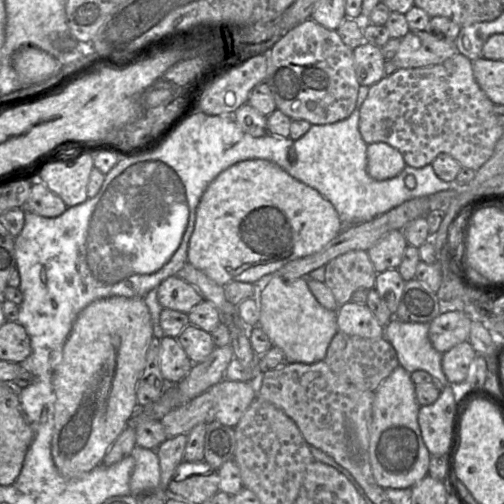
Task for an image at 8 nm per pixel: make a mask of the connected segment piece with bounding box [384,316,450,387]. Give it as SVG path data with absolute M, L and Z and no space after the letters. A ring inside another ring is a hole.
M394 316L384 326L384 337L390 342L397 353L398 364L412 373L416 370L428 372L440 386L450 385L442 369L443 353L438 352L431 344L428 336L429 323L410 323L400 321Z

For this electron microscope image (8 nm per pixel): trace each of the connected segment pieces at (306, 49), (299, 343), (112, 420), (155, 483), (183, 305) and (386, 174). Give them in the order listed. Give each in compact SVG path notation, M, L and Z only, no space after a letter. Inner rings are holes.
M311 18L289 30L264 55L267 58L267 76L276 107L291 120L306 120L311 125L331 124L348 118L354 111L360 84L355 72L353 49L344 44L336 30L329 30Z
M271 274L258 288L258 325L271 343L283 350L288 363L313 364L325 359L328 346L338 331L337 311L323 307L310 291L307 279L286 280Z
M114 296L96 300L76 317L63 347L62 360L52 377L55 404L51 454L62 476L77 477L101 464L129 419L138 411L136 387L153 337L151 316L144 298Z
M135 448L135 466L130 477L131 494L135 497L160 487L160 465L156 450Z
M176 275L166 278L157 287L157 298L163 308L187 314L204 300L195 287Z
M384 142L367 145L367 172L375 180L386 180L400 174L406 163L401 152Z

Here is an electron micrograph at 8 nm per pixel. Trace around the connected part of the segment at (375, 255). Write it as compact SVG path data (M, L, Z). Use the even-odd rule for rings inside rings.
M392 230L368 249L368 256L375 271L381 273L387 269L397 269L408 245L402 230Z

